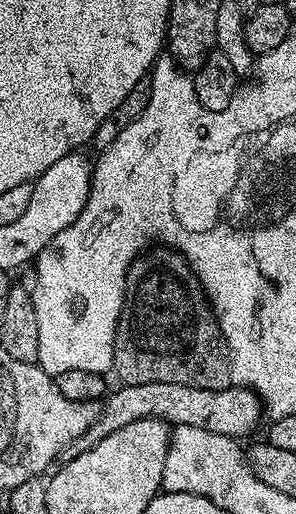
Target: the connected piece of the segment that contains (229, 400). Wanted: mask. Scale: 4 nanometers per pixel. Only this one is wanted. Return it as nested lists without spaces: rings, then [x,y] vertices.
[[[134,384],[121,385],[103,399],[100,415],[78,440],[64,447],[65,459],[77,458],[82,452],[94,448],[98,440],[106,440],[110,432],[118,432],[118,428],[126,428],[126,424],[134,424],[143,418],[157,418],[159,422],[167,422],[169,427],[190,424],[190,428],[206,428],[206,432],[224,434],[228,438],[239,439],[240,434],[248,434],[260,422],[262,403],[255,390],[239,384],[229,384],[224,390],[207,390],[206,388],[186,388],[182,384]]]

